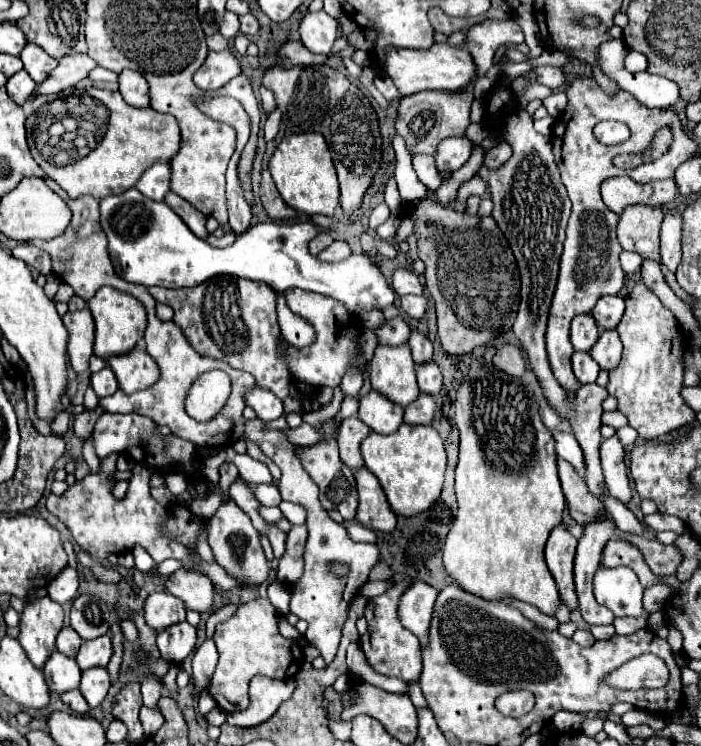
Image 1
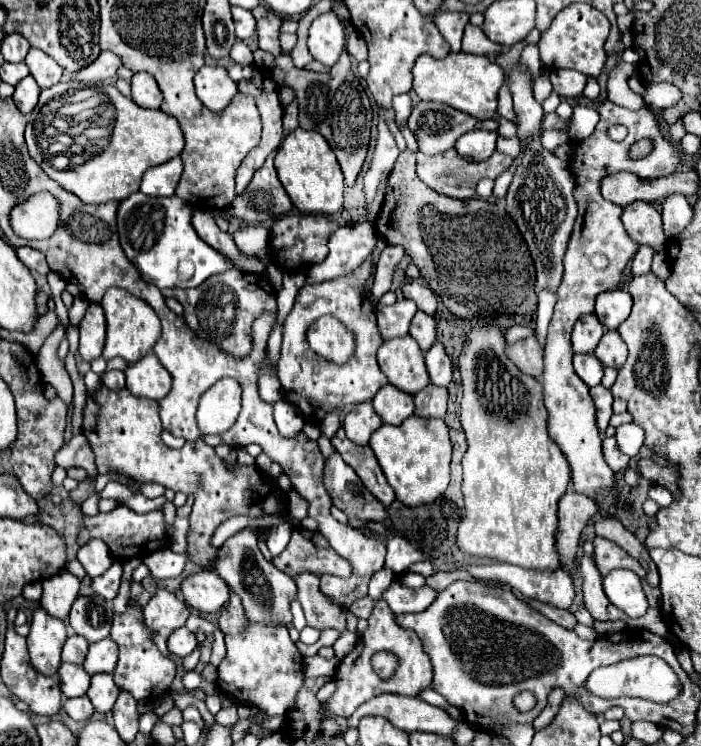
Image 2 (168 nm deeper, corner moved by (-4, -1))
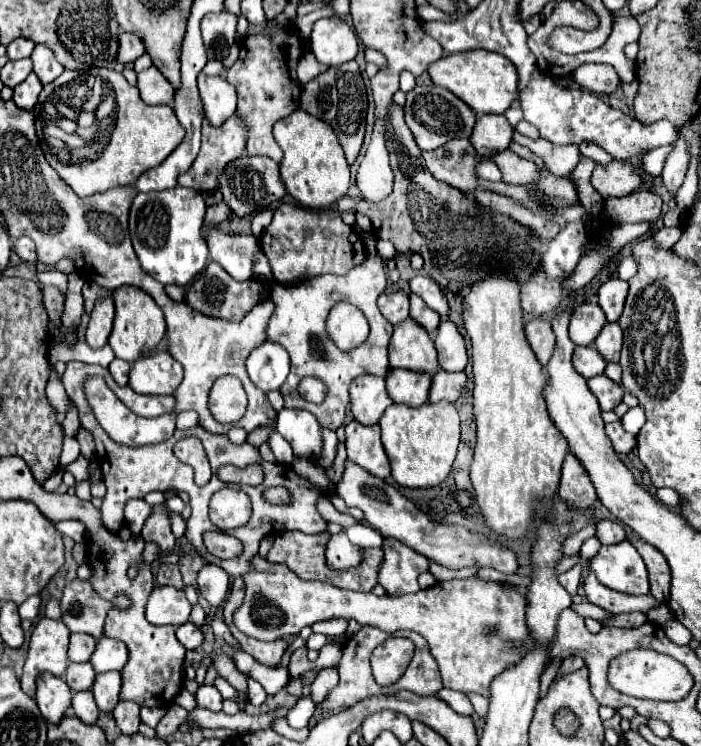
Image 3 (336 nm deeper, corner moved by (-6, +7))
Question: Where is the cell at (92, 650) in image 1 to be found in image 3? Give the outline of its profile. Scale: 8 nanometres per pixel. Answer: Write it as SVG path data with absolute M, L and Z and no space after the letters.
M102 636L96 644L96 652L92 654L90 664L96 672L108 672L108 670L120 670L128 660L128 648L124 642Z

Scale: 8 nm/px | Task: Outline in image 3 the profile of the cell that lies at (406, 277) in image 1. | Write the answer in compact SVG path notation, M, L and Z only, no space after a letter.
M418 274L410 280L410 292L418 294L432 310L436 310L442 318L446 318L448 314L448 302L446 296L442 294L440 286L426 274Z

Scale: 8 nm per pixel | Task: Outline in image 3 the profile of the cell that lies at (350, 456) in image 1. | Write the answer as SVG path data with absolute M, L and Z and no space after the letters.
M366 374L358 376L352 382L350 388L350 406L352 414L360 424L376 424L384 410L392 404L392 400L386 394L386 382L384 378Z

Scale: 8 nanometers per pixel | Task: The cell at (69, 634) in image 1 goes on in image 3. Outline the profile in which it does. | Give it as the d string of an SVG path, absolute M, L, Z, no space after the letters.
M70 634L70 646L68 646L68 658L72 662L88 662L92 652L96 648L96 640L88 634Z

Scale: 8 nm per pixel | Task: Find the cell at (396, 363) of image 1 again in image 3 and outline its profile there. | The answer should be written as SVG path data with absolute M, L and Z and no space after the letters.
M412 318L404 320L404 324L394 326L388 356L390 368L404 368L426 374L436 374L438 370L434 342L428 332Z

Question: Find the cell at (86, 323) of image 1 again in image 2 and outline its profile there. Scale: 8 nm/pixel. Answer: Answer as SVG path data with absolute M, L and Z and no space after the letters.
M90 304L80 322L80 356L88 362L102 354L106 340L106 318L100 304Z

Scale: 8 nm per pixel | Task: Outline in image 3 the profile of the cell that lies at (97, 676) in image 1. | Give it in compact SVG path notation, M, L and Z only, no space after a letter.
M102 672L96 676L92 686L96 704L104 712L112 712L118 704L118 692L120 692L120 672Z

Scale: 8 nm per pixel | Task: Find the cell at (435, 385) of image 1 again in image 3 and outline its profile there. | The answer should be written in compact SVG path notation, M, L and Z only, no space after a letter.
M450 320L440 322L434 344L438 350L438 362L440 362L442 370L446 370L446 372L462 372L464 370L464 366L468 362L466 344Z

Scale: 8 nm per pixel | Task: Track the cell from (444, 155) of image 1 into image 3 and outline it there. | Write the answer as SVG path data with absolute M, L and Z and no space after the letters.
M486 114L476 120L474 132L470 136L470 144L476 148L478 154L490 156L498 154L508 148L512 142L512 126L504 116Z

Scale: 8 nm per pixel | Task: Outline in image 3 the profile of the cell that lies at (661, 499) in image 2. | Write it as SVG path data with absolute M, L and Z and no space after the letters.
M640 406L630 408L630 410L626 412L626 416L622 418L624 430L630 432L630 434L634 434L634 436L640 432L640 428L642 428L644 424L646 424L646 418L644 418L644 410L640 410Z

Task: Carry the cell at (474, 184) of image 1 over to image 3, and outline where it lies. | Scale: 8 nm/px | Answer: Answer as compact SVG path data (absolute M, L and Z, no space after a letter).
M484 162L484 164L478 164L476 166L476 172L478 172L478 178L482 180L488 180L488 182L500 182L502 176L500 176L500 170L494 166L494 162Z

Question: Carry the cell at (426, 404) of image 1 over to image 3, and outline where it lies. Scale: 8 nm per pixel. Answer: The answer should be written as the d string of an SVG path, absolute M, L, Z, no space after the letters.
M436 372L432 376L432 386L428 394L428 402L456 402L460 392L466 388L466 374L464 372Z

